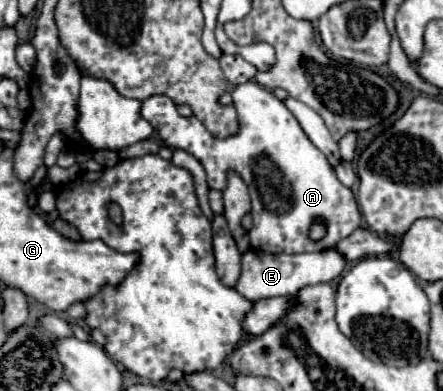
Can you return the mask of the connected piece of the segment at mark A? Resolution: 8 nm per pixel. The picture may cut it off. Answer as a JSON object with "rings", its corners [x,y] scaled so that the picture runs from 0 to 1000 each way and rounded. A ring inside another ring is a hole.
{"rings":[[[558,207],[558,212],[535,217],[521,233],[521,243],[526,243],[526,269],[540,294],[540,330],[530,345],[517,345],[508,355],[481,350],[445,299],[409,299],[400,289],[400,279],[391,274],[395,263],[372,243],[345,243],[345,248],[327,253],[323,274],[318,274],[318,294],[350,325],[350,335],[359,335],[359,345],[377,376],[413,381],[449,407],[449,417],[458,422],[458,432],[467,442],[467,468],[476,483],[494,483],[494,488],[508,483],[512,432],[530,432],[544,448],[544,458],[562,478],[567,524],[571,524],[567,529],[571,581],[562,586],[562,611],[567,611],[567,632],[576,642],[652,647],[652,652],[688,647],[688,642],[729,642],[729,637],[756,632],[770,611],[788,606],[815,575],[815,545],[810,545],[806,514],[801,514],[792,483],[783,483],[761,458],[738,402],[729,402],[729,391],[720,391],[720,381],[711,381],[711,371],[702,371],[702,361],[684,340],[684,330],[670,315],[670,304],[661,299],[661,289],[643,274],[643,263],[630,258],[612,228],[585,217],[580,207]],[[707,560],[729,560],[738,570],[738,601],[716,621],[707,621],[693,601]]]}

